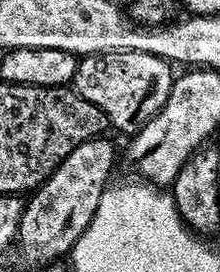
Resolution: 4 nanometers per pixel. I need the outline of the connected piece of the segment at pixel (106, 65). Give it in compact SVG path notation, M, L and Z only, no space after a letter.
M117 49L113 53L91 53L77 62L77 70L71 82L87 103L95 103L109 116L109 124L121 133L138 133L167 103L175 80L174 66L159 55L143 51Z

